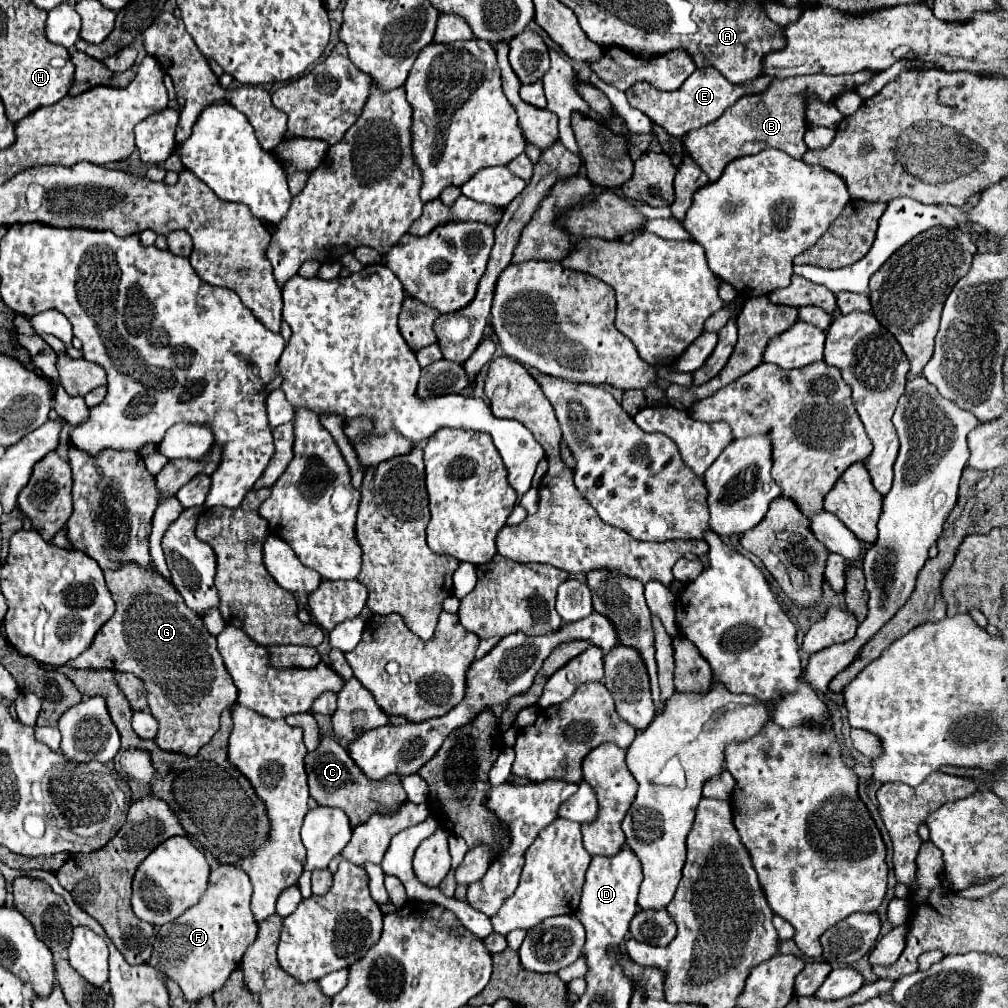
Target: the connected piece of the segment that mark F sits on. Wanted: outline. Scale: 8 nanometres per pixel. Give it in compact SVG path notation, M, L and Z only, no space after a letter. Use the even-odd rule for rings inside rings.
M220 864L220 866L212 868L208 890L200 898L200 902L196 906L192 906L188 912L184 912L180 918L164 924L158 930L152 958L148 964L154 970L158 970L160 974L164 974L166 978L174 980L182 988L184 998L188 1002L202 1000L206 996L212 996L216 990L220 990L226 984L226 980L230 978L230 974L238 968L248 946L256 940L258 926L256 926L256 920L250 912L250 894L252 894L252 888L250 888L248 874L240 866Z

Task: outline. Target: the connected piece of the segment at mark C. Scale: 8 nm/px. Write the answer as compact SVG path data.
M324 738L314 752L306 754L306 774L310 796L320 806L334 806L344 810L352 828L364 824L372 814L394 814L408 800L400 774L388 774L382 780L370 780L348 756L348 750L330 738Z

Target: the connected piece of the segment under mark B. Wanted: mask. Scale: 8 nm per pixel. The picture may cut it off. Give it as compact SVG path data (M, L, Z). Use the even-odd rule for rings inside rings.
M860 70L856 74L828 76L828 74L812 74L812 76L794 76L786 80L772 80L770 86L760 94L742 96L728 112L720 116L720 120L698 128L696 132L688 132L684 138L686 152L694 156L696 164L708 174L710 182L722 176L722 170L732 158L742 158L744 154L758 154L766 148L778 148L792 158L802 158L806 154L804 134L808 130L806 120L806 104L810 96L816 96L820 102L830 104L842 92L856 90L860 84L870 82L874 72Z

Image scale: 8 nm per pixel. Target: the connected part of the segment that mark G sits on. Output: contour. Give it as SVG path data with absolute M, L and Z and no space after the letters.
M136 562L122 564L116 570L104 570L106 586L112 592L116 602L114 616L100 628L88 652L80 654L76 660L70 660L68 668L84 670L114 670L114 672L132 672L136 674L148 690L148 706L152 716L160 722L156 742L162 750L184 752L194 756L218 730L218 720L224 708L236 704L238 688L222 662L222 656L216 648L216 638L206 630L202 618L192 612L176 588L154 568L146 570Z

